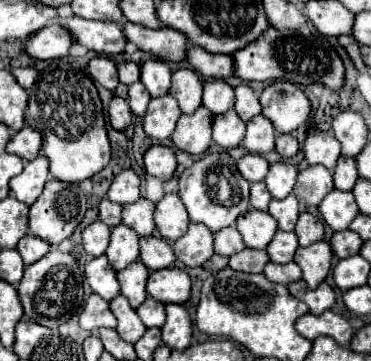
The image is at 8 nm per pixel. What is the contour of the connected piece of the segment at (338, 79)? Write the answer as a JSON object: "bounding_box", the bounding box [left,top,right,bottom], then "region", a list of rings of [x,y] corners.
{"bounding_box":[233,30,345,90],"region":[[[265,30],[255,42],[233,54],[235,76],[245,82],[251,80],[287,80],[301,86],[319,82],[331,90],[341,90],[345,84],[345,64],[337,50],[319,32],[297,32],[297,30]]]}

